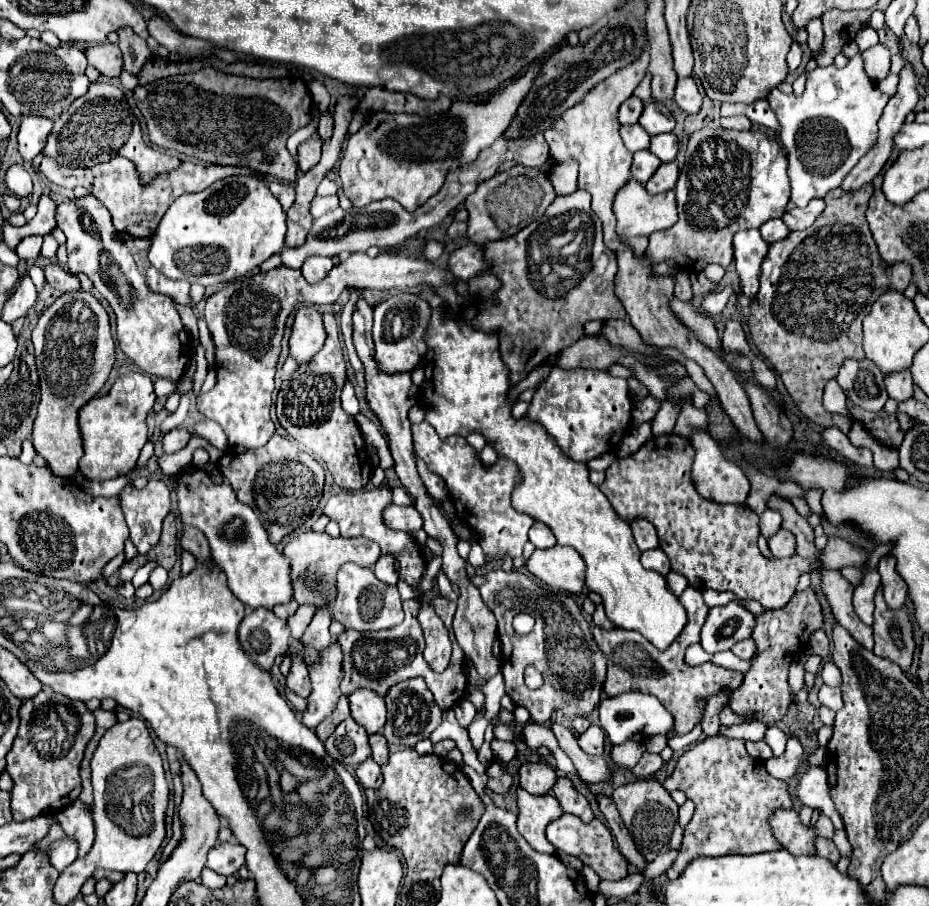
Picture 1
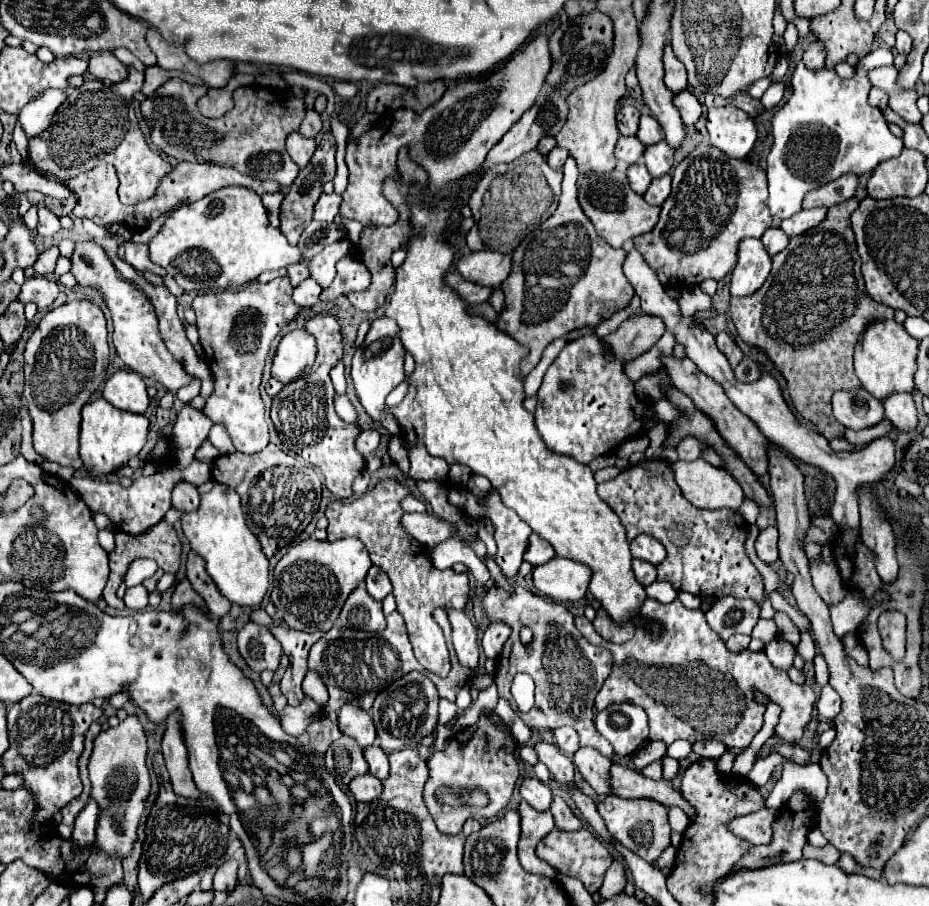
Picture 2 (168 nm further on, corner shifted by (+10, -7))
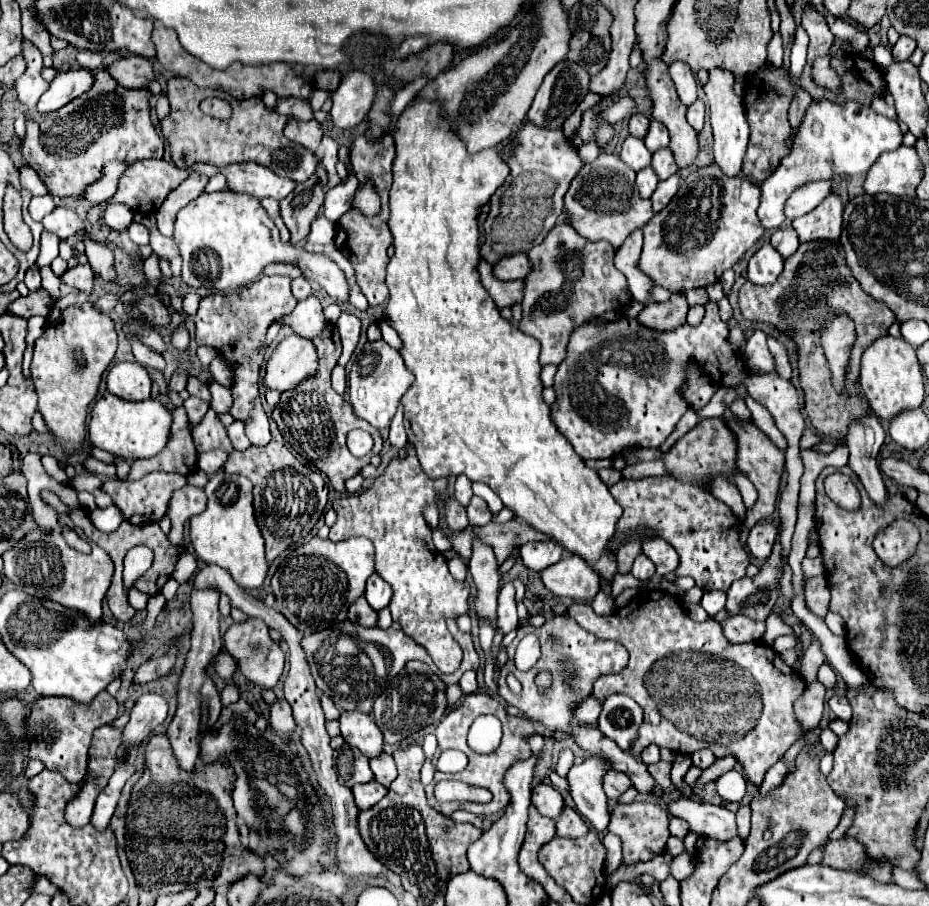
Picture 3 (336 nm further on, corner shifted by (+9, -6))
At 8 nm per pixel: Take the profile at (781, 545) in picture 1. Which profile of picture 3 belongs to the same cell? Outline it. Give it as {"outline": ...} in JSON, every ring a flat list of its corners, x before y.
{"outline":[[758,522,752,530,750,530,750,536,748,536,748,550,754,558,758,560,766,560,772,552,772,546,774,546,774,540,776,540,776,534,778,534,778,528,770,522]]}

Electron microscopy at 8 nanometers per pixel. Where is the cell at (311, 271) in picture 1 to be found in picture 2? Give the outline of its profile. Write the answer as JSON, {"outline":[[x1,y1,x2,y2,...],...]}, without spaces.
{"outline":[[307,277,305,281,301,281,295,291,293,291,293,301,301,307,313,307,319,301,319,293,321,293,321,285,313,279]]}

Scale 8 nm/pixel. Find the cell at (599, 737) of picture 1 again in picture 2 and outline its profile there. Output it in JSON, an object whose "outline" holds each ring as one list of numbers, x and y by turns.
{"outline":[[581,747,573,757,575,767,581,771,581,775,587,779,587,783,593,787,599,795,609,795,611,789,607,787,607,773,611,767,611,761,601,755,593,747]]}

